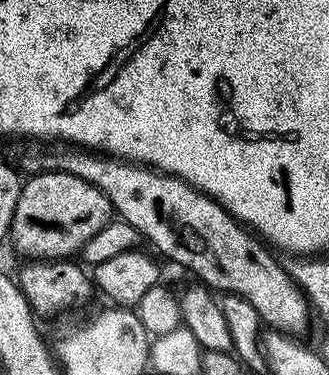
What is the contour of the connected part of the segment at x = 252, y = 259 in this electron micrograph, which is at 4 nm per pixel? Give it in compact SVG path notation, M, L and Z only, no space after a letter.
M71 144L60 149L64 150L30 151L24 158L23 169L28 169L29 175L57 170L88 181L105 194L113 211L130 223L141 239L147 242L148 238L158 253L185 266L196 277L193 279L213 291L237 294L250 300L261 323L273 331L289 336L307 332L310 303L304 291L296 285L291 273L276 263L277 255L249 227L237 222L216 199L195 190L173 174L143 164L125 162Z

